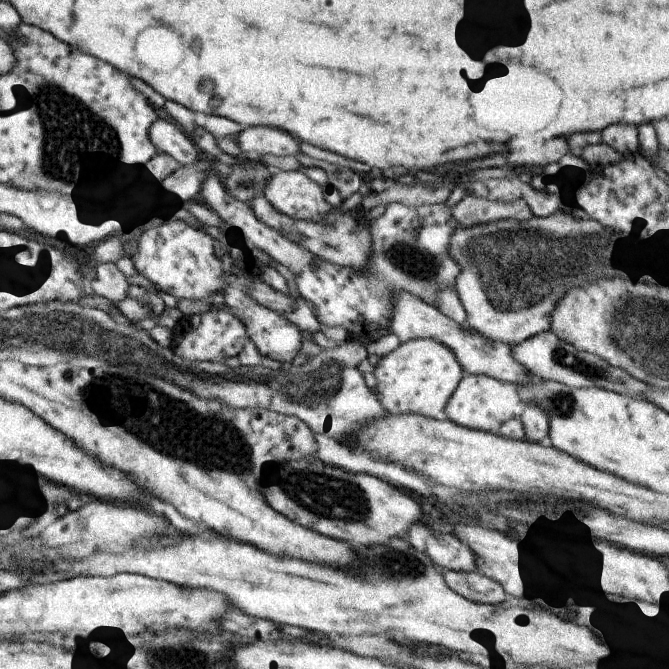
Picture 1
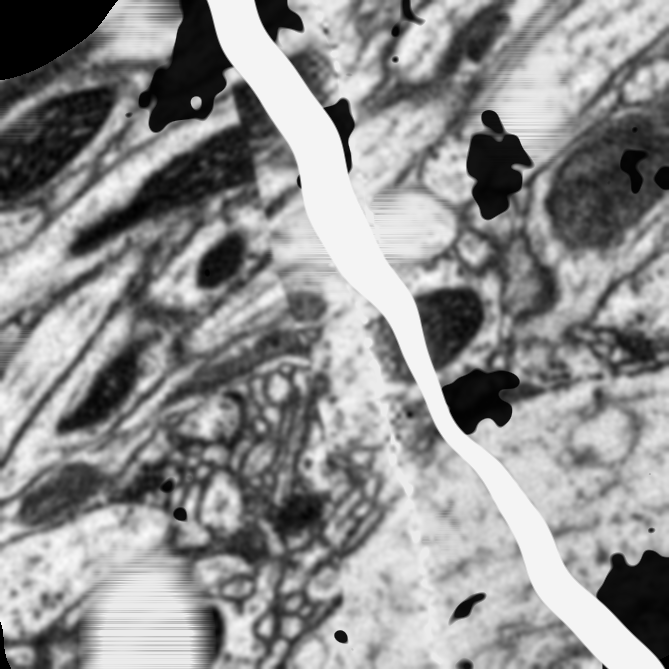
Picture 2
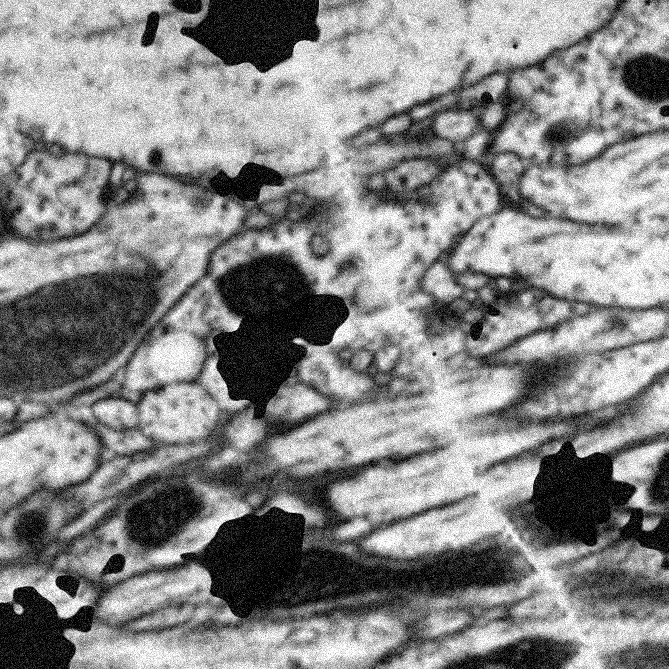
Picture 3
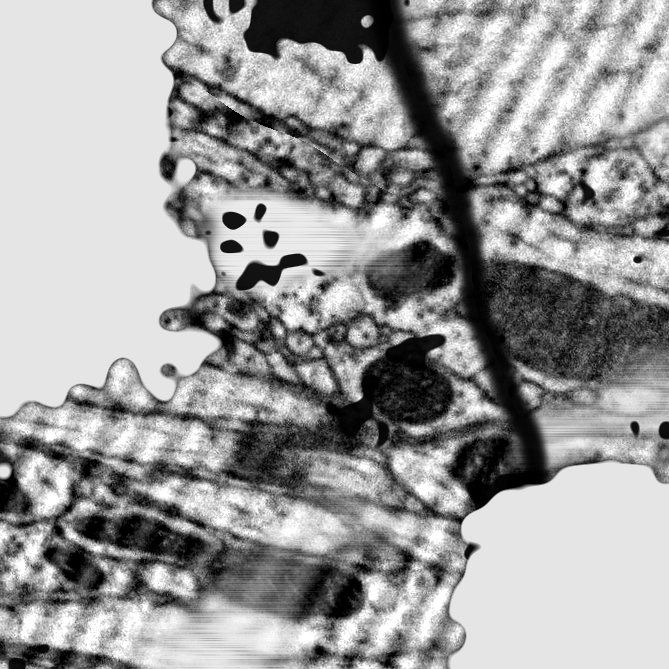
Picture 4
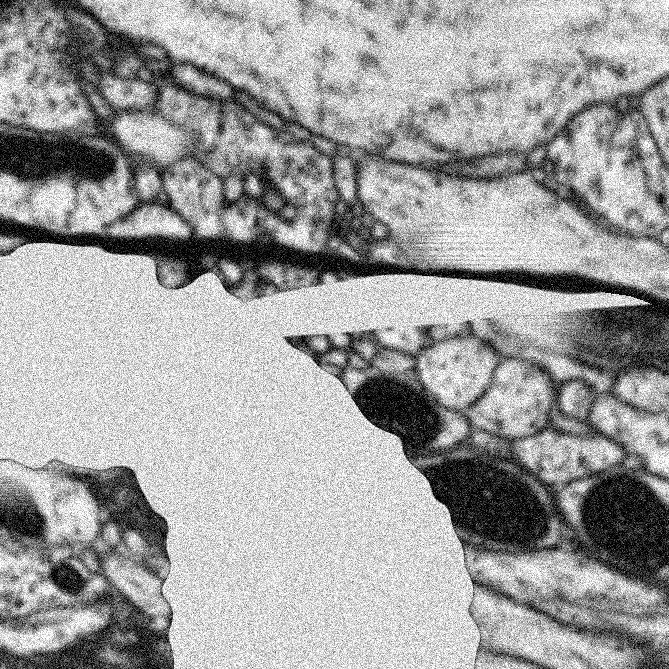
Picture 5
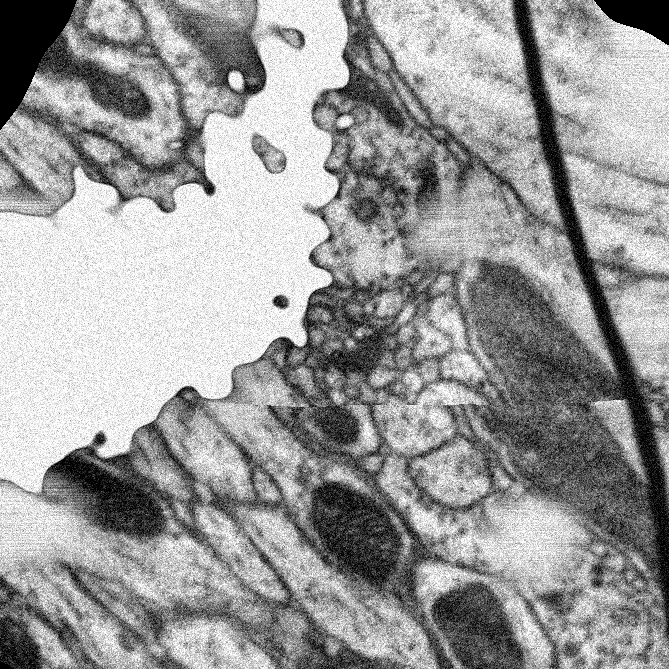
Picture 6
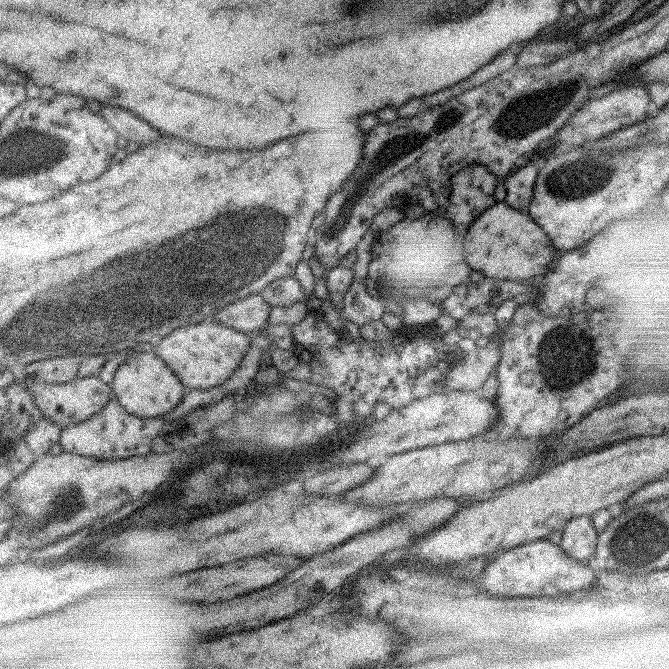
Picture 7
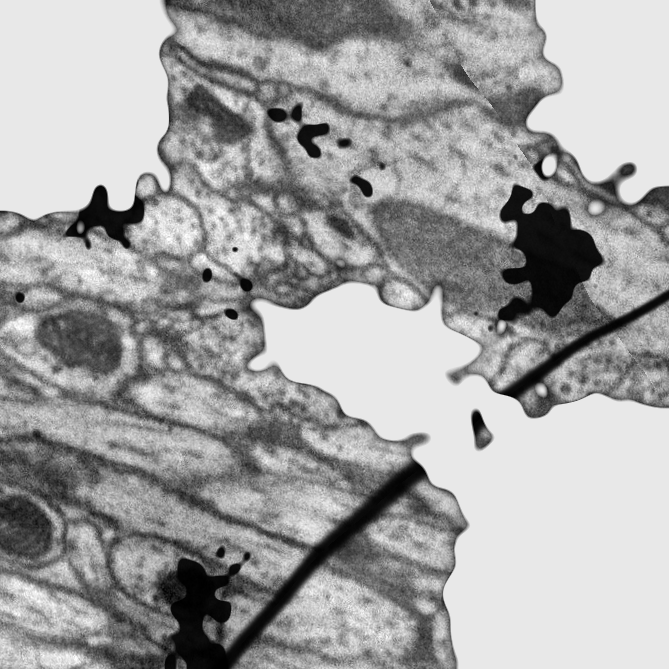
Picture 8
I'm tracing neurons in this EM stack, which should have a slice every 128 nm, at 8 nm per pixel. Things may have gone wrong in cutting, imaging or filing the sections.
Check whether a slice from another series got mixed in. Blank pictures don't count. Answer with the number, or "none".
none

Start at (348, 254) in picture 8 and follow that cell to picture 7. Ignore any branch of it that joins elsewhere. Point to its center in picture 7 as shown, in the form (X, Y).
(414, 162)

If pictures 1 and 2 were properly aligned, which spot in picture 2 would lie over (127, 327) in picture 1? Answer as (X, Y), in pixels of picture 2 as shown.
(138, 468)

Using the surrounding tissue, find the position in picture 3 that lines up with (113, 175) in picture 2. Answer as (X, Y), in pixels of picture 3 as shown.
(441, 616)

